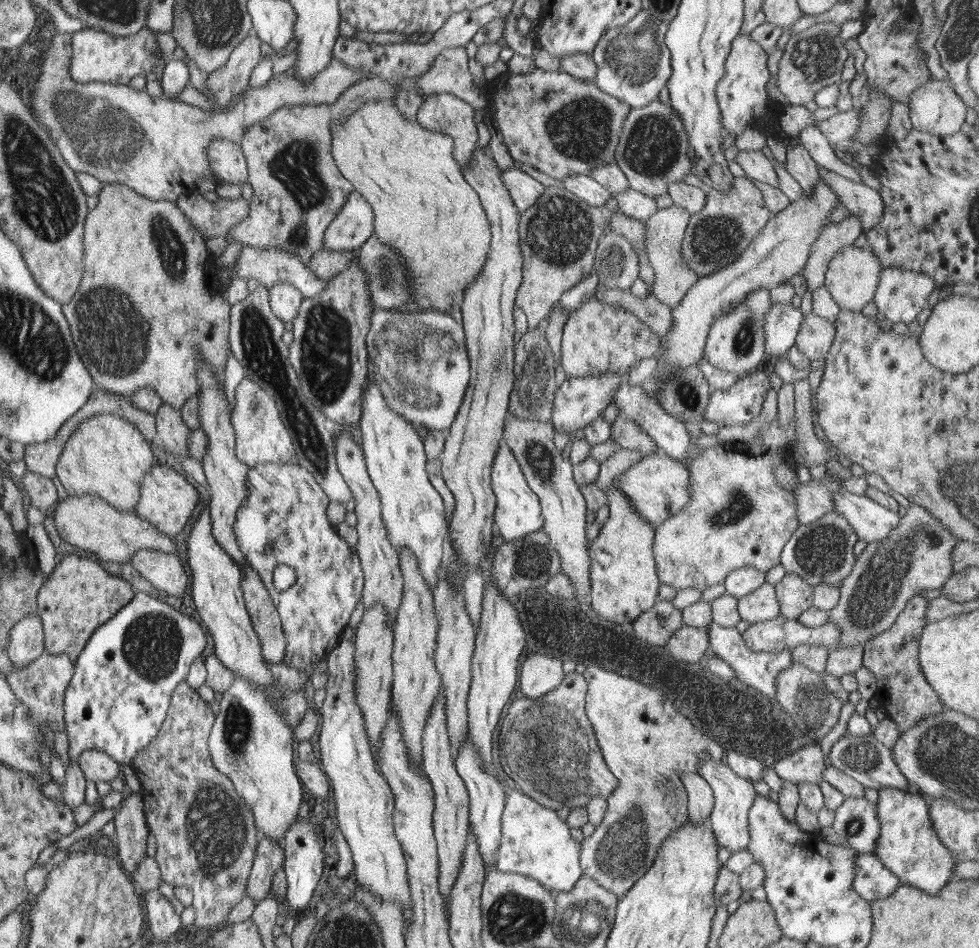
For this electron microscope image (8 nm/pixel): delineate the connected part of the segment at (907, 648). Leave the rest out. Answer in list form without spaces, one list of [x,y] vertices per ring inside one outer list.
[[[913,595],[908,598],[904,609],[897,616],[897,619],[893,621],[891,627],[883,631],[883,633],[876,634],[862,648],[862,666],[870,670],[873,676],[875,676],[876,691],[873,698],[876,700],[877,706],[883,709],[885,716],[898,726],[900,734],[915,726],[920,718],[934,715],[943,709],[942,702],[939,700],[937,693],[925,680],[918,663],[918,640],[923,627],[927,624],[925,622],[925,609],[927,608],[928,601],[923,595]]]

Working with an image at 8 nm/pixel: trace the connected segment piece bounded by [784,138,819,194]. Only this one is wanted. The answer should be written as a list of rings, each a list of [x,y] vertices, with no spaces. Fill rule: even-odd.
[[[791,138],[786,148],[786,171],[799,184],[802,194],[811,194],[814,184],[818,182],[816,162],[803,149],[803,145],[797,138]]]

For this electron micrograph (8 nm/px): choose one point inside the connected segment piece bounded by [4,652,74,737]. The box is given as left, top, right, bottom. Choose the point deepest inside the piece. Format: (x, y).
(41, 685)

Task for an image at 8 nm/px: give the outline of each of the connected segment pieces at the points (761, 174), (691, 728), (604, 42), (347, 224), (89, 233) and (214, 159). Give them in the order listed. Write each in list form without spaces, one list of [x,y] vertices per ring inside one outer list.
[[[761,150],[739,151],[735,154],[734,160],[747,178],[753,178],[769,186],[778,186],[774,164],[765,157]]]
[[[591,666],[585,668],[583,676],[586,682],[584,711],[595,733],[603,761],[618,785],[606,798],[601,822],[593,826],[592,832],[585,833],[580,842],[579,864],[583,876],[592,878],[619,899],[645,874],[662,842],[688,820],[687,795],[680,774],[695,773],[701,764],[702,752],[707,752],[713,761],[723,760],[723,754],[711,738],[703,736],[693,722],[683,718],[673,708],[673,702],[658,690],[635,680],[611,676],[601,668]]]
[[[642,9],[625,26],[607,30],[590,53],[596,69],[596,87],[618,98],[631,109],[645,106],[657,99],[659,90],[670,76],[670,53],[663,44],[666,31],[667,24],[664,21],[651,17],[651,14]]]
[[[352,191],[325,230],[321,249],[356,251],[373,233],[373,217],[370,204],[357,191]]]
[[[101,183],[100,190],[96,195],[98,201],[93,210],[87,213],[83,225],[83,274],[81,285],[67,303],[61,304],[66,321],[71,324],[70,335],[74,339],[77,353],[81,356],[82,362],[93,378],[95,386],[105,388],[111,393],[117,393],[126,398],[136,390],[143,390],[143,387],[148,387],[160,396],[163,403],[179,410],[187,398],[195,396],[198,392],[199,385],[198,379],[195,378],[195,365],[196,360],[201,359],[212,370],[214,377],[223,389],[225,359],[231,353],[228,342],[231,305],[219,296],[221,290],[215,290],[220,276],[217,276],[217,272],[215,272],[216,264],[209,264],[209,260],[207,260],[209,254],[207,254],[207,248],[203,246],[203,236],[194,229],[189,219],[175,202],[153,201],[136,193],[135,190],[123,183]]]
[[[213,139],[207,147],[213,181],[241,185],[246,182],[248,171],[240,145],[223,139]]]

